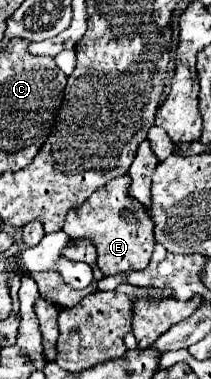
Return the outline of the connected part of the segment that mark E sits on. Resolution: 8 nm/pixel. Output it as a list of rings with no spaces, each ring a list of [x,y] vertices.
[[[123,175],[119,179],[113,179],[107,183],[107,187],[101,187],[85,199],[79,207],[71,209],[67,213],[67,221],[63,231],[71,239],[87,239],[97,249],[97,267],[103,275],[115,275],[119,271],[131,271],[131,269],[143,269],[147,267],[155,237],[153,237],[153,221],[147,215],[147,209],[133,197],[129,197],[129,185],[131,177]]]

